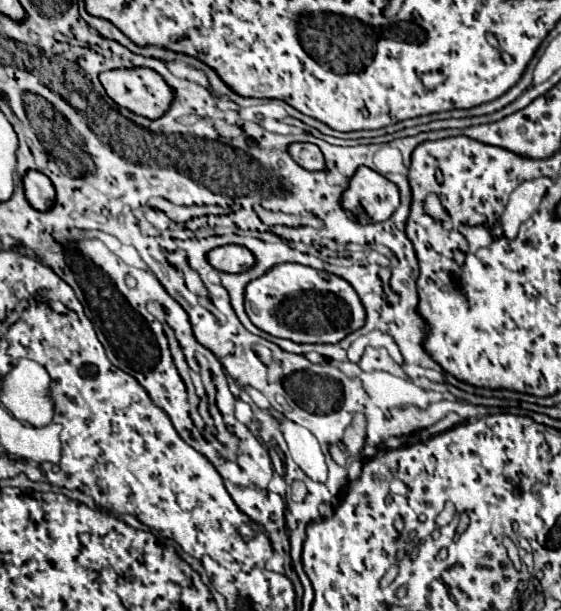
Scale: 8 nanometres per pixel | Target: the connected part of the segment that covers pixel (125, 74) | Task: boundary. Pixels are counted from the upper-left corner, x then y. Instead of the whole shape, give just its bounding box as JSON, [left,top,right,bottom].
[100,68,174,120]

